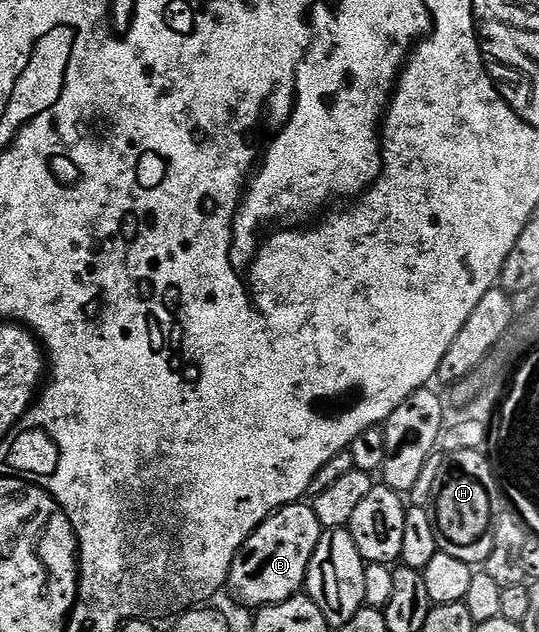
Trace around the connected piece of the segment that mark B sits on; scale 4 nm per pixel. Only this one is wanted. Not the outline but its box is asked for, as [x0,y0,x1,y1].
[227,501,324,609]

